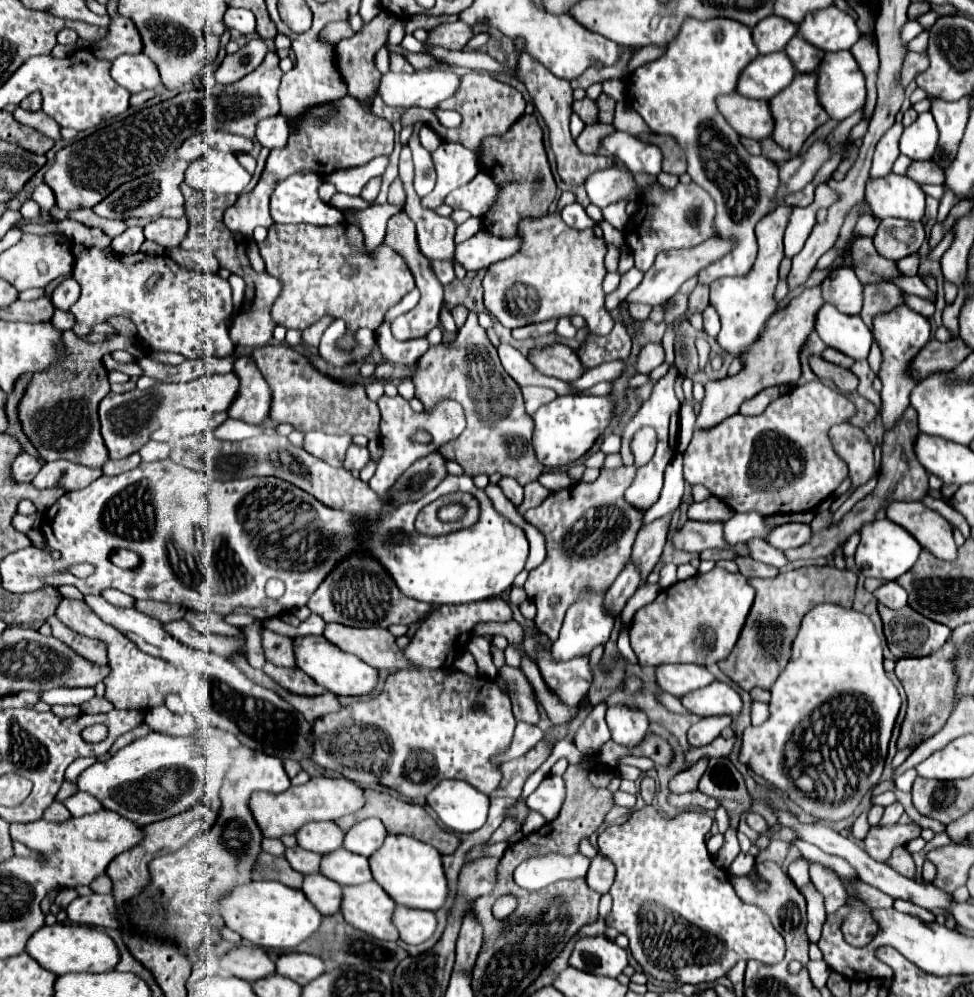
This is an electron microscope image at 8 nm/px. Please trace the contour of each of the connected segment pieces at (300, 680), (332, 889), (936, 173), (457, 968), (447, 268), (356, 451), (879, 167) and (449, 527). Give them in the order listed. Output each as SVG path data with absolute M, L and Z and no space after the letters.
M266 662L264 672L276 680L278 686L282 686L284 690L292 692L292 694L300 694L300 696L320 696L326 690L322 686L318 686L308 674L304 674L300 668L296 670L282 670L278 666L270 666L270 662Z
M324 874L306 876L302 892L320 910L320 914L332 916L332 914L340 912L340 906L342 906L342 886L338 882L332 882Z
M932 160L928 162L912 162L912 166L906 172L910 178L914 178L920 184L942 184L944 172L938 168Z
M466 914L462 928L460 928L458 942L456 942L454 972L462 972L466 976L472 974L480 944L482 944L482 928L478 926L478 922L474 922L472 914Z
M436 262L436 264L430 264L430 266L432 266L432 272L436 274L436 278L438 278L442 284L446 284L448 278L454 278L454 276L452 276L452 272L454 272L452 262Z
M352 444L350 450L346 452L344 468L346 468L346 470L362 470L368 462L370 462L370 452L368 452L368 448L362 448L362 446Z
M896 122L886 136L880 138L876 152L874 152L874 160L872 160L872 168L870 168L870 180L874 178L882 178L892 170L894 160L898 158L900 150L898 150L898 140L902 136L902 124Z
M442 498L434 500L432 504L428 504L418 514L418 518L416 518L416 530L420 534L426 534L426 536L442 536L442 534L448 534L448 532L454 532L454 530L464 528L460 522L456 522L456 524L444 524L444 522L440 522L438 516L436 516L440 504L442 504Z

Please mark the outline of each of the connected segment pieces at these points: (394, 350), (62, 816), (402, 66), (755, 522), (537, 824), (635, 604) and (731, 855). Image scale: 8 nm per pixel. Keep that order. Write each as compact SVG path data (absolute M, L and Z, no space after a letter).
M382 322L382 326L376 330L376 340L388 362L404 364L408 368L414 366L418 362L418 358L428 350L428 340L425 337L405 342L394 340L390 334L388 322Z
M54 802L54 806L50 806L50 810L46 810L44 820L48 820L48 822L66 822L66 820L70 820L70 812L66 810L64 804Z
M390 54L390 70L392 72L414 72L414 68L400 54Z
M742 512L734 514L726 524L724 524L724 534L728 544L738 544L738 542L748 542L750 538L766 538L768 532L772 532L774 526L766 524L766 516L760 512Z
M528 810L526 820L524 820L524 826L522 826L522 834L524 834L524 836L534 834L534 832L538 832L544 824L546 824L546 820L544 820L544 816L542 816L540 812L536 812L536 810Z
M642 584L642 586L636 590L636 594L626 602L624 610L622 610L622 622L624 622L624 624L630 622L638 608L648 606L650 602L654 602L654 598L658 596L658 592L660 592L660 586L658 586L658 584L654 584L654 586Z
M728 826L728 830L724 834L724 846L718 850L714 860L718 862L718 866L728 868L732 864L732 860L738 856L738 852L740 852L740 846L738 846L738 840L736 840L736 830L732 826Z

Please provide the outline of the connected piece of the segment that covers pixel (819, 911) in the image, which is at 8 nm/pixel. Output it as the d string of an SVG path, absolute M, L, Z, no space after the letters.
M812 884L806 886L806 890L802 890L806 902L808 902L808 926L806 926L806 934L810 942L818 942L820 940L820 932L822 926L826 922L826 912L824 912L824 900L822 896L816 892L816 888Z

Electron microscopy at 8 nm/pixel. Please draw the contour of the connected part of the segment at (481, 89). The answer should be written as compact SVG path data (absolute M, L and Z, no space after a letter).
M470 72L470 74L462 76L462 90L454 98L450 98L450 102L442 102L440 108L452 108L452 110L460 112L462 114L460 128L448 130L448 128L440 126L440 122L432 110L418 110L418 108L406 108L400 122L402 122L402 126L412 126L416 122L422 122L422 124L430 126L444 142L458 142L458 144L466 146L468 150L480 154L482 152L482 140L486 136L504 134L524 114L526 102L522 98L522 94L516 88L512 88L510 84L504 84L496 78L492 78L490 74Z

